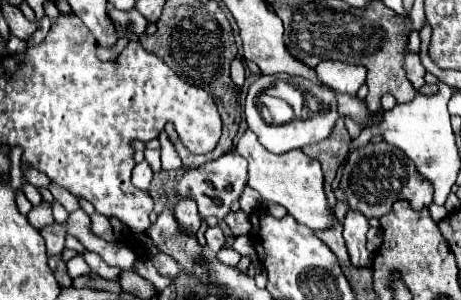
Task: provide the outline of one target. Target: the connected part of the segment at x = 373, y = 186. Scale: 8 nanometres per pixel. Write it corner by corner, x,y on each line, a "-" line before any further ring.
385,141
367,143
363,149
355,149
349,155
347,165
343,167
343,177
339,183
345,189
347,205
355,211
361,211
367,219
383,217
395,201
407,199
413,209
423,209
431,205
433,199
433,185
417,171
415,163
399,149

